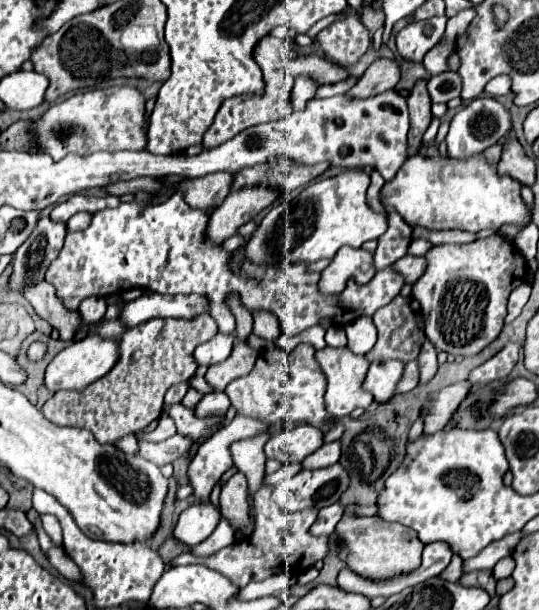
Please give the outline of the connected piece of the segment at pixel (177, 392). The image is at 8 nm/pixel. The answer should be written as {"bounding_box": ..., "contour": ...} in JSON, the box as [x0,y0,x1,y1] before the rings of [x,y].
{"bounding_box":[164,382,189,414],"contour":[[[182,382],[169,388],[164,397],[164,414],[166,414],[166,404],[172,404],[172,402],[182,402],[182,398],[184,398],[189,387],[188,382]]]}

